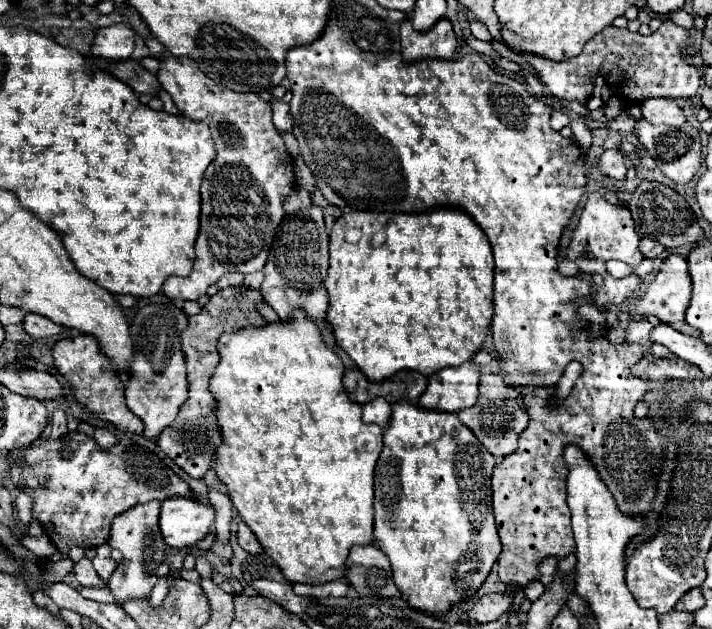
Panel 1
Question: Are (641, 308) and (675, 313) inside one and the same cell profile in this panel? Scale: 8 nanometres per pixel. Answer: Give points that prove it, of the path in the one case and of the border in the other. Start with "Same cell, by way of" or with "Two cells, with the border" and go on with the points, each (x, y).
Same cell, by way of (665, 315)

